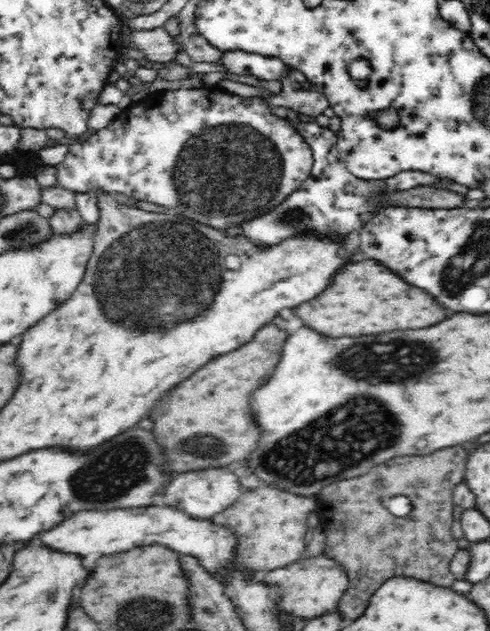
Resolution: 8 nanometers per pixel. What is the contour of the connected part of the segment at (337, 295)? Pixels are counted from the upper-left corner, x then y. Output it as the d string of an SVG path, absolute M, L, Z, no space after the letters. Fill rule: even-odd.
M372 259L344 265L332 277L324 293L298 305L294 313L304 321L304 325L328 337L356 337L364 333L374 335L396 329L422 329L424 325L436 325L436 321L446 317L444 309L436 305L428 293L420 293L420 289L404 285L404 281L400 281L394 273L388 273L384 265L376 265Z

